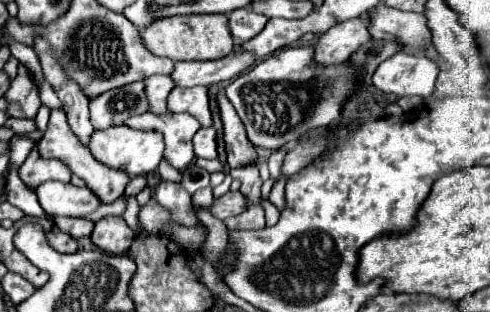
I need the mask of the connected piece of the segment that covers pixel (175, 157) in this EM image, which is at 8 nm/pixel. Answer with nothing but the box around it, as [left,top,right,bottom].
[124,113,200,171]

